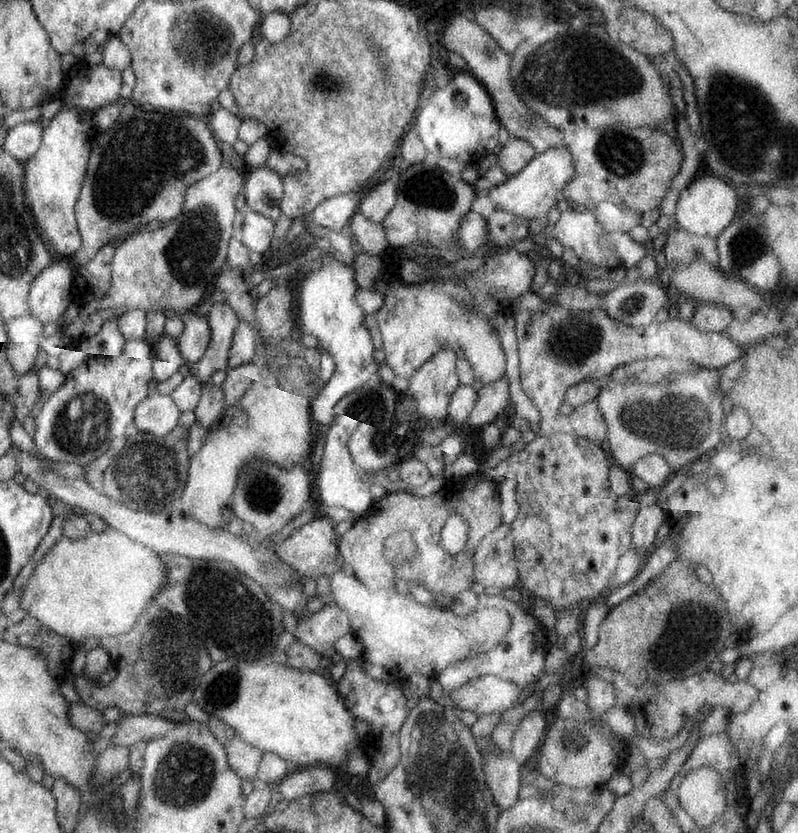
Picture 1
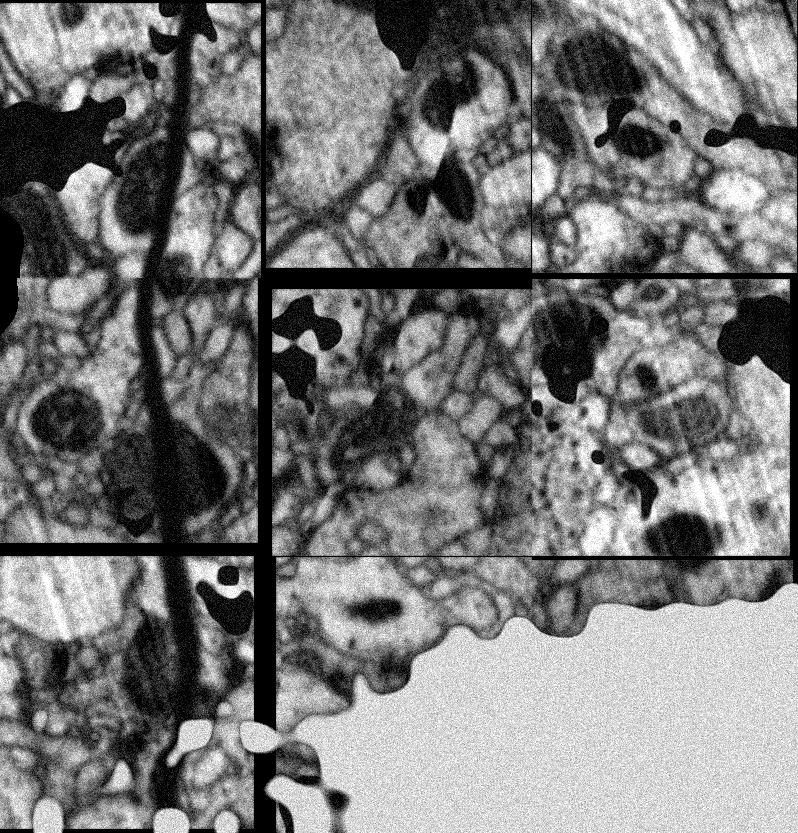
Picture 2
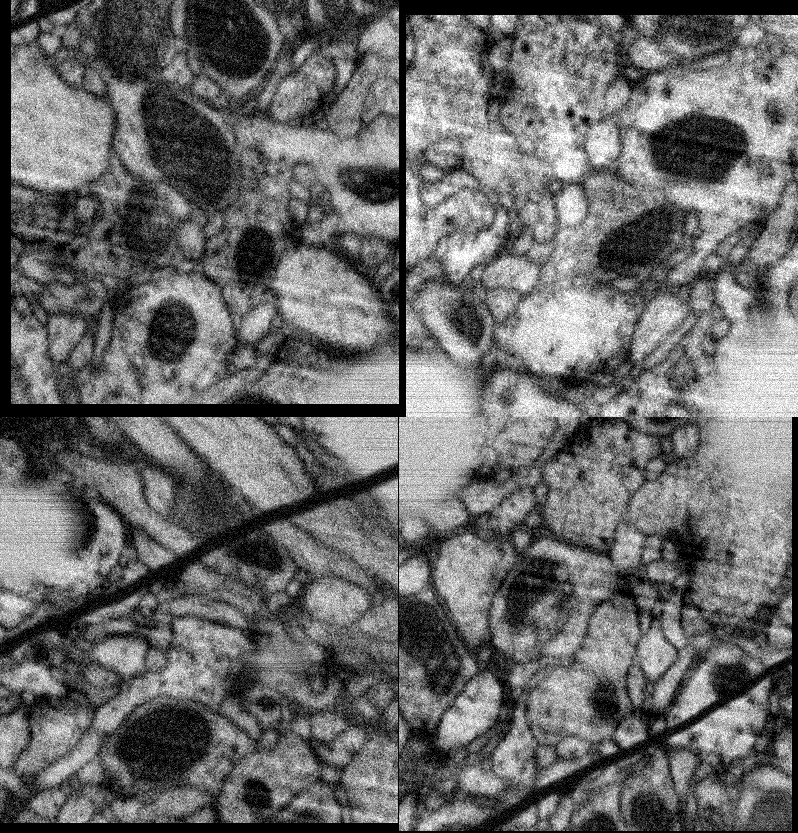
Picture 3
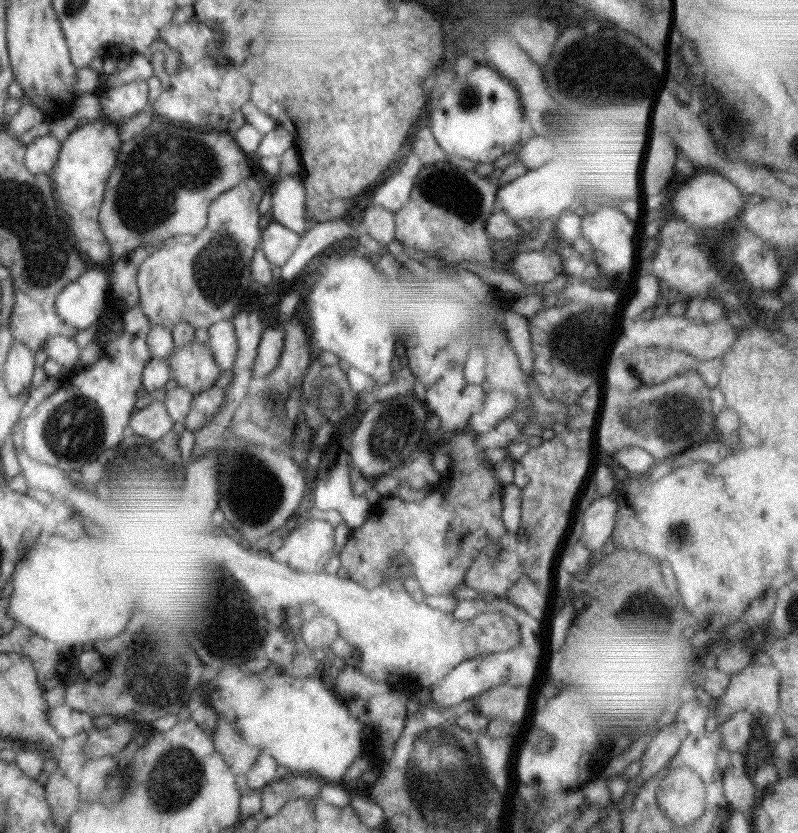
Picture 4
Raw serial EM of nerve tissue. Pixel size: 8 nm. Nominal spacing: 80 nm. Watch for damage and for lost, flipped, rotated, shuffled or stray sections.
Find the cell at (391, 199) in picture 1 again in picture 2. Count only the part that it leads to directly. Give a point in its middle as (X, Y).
(375, 196)

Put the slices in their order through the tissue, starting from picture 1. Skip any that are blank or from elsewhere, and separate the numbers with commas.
1, 4, 2, 3

